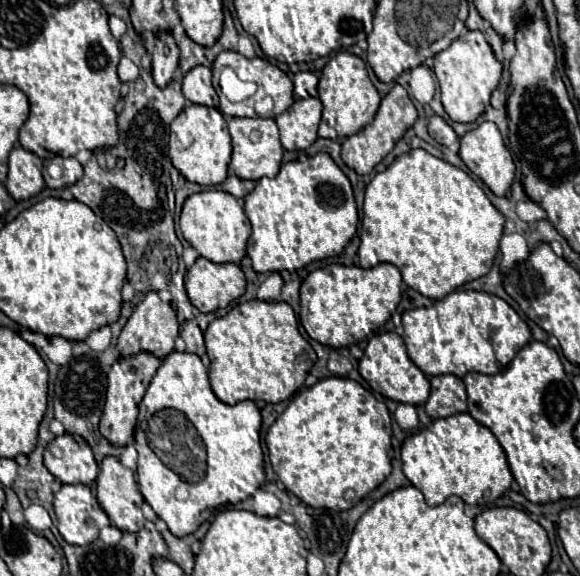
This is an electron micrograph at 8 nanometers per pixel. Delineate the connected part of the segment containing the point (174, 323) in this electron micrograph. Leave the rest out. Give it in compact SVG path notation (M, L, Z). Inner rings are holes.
M148 292L144 296L144 300L134 308L126 326L122 328L116 348L118 348L120 356L136 356L140 352L148 352L148 354L154 354L156 358L164 360L174 350L176 336L178 336L178 318L176 318L174 308L170 304L162 302L158 298L158 292Z

